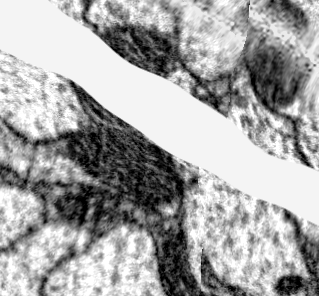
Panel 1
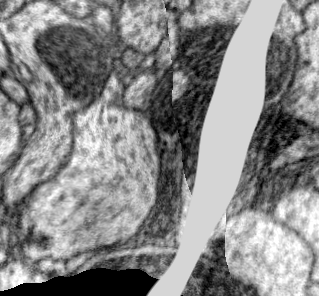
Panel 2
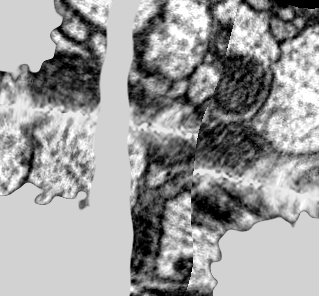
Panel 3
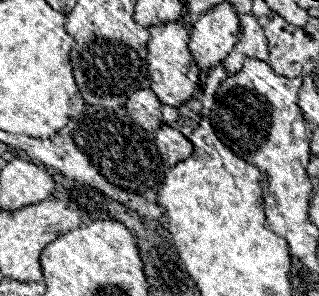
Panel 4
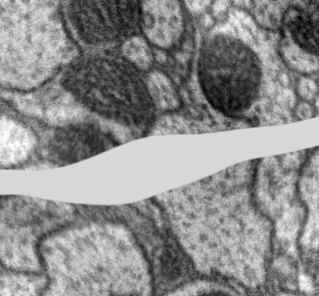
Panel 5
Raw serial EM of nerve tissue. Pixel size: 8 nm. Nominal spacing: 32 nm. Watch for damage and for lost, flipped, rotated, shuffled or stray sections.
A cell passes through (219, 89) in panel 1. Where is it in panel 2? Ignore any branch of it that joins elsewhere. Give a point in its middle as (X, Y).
(132, 61)

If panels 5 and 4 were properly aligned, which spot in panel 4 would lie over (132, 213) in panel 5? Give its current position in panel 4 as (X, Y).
(132, 218)

